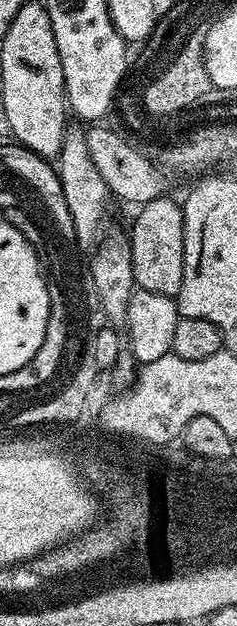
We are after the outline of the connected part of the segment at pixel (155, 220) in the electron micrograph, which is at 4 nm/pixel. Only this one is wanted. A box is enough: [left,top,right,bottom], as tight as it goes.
[129,195,185,298]

